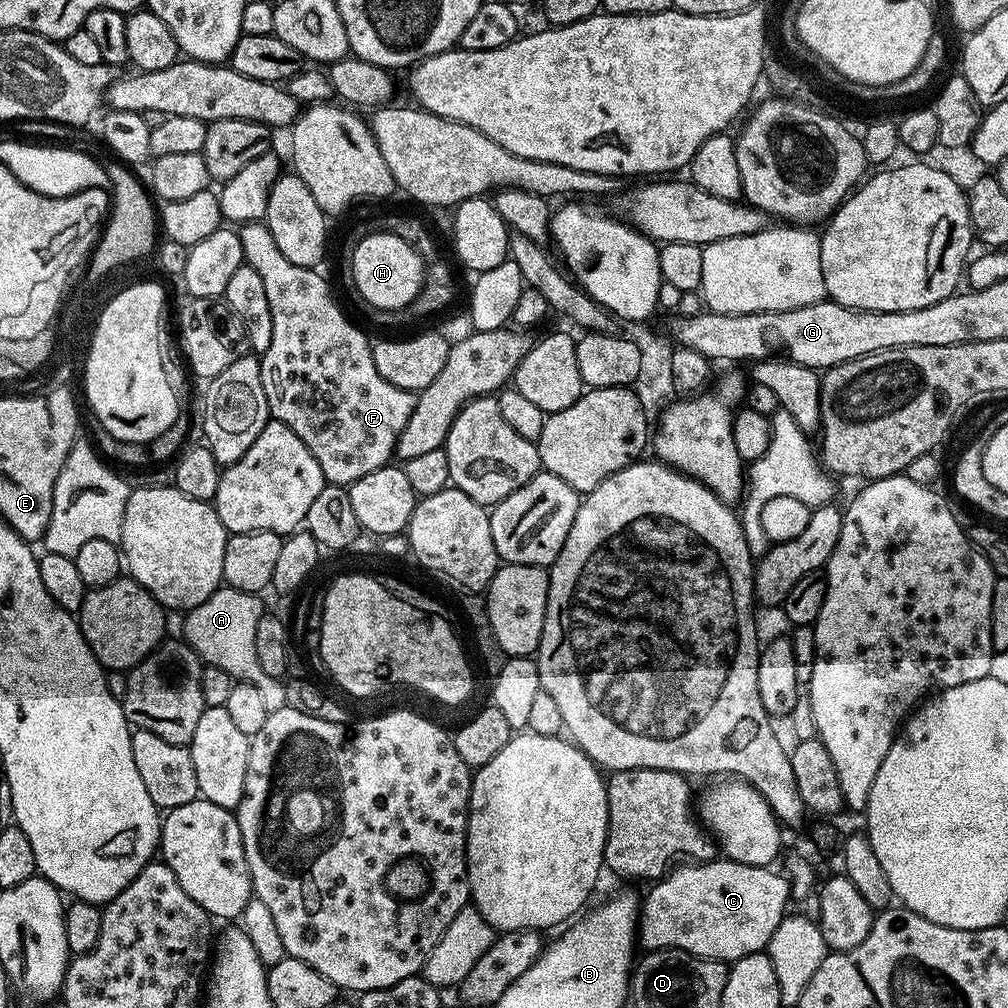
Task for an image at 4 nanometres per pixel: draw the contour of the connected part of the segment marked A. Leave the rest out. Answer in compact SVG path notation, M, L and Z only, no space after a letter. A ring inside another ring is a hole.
M221 586L215 594L206 598L197 608L191 609L184 620L183 639L200 655L205 665L213 664L226 674L230 674L233 681L245 680L258 686L259 692L266 698L266 710L270 713L285 707L285 681L266 674L258 662L258 650L254 650L254 634L258 630L258 622L265 615L266 608L260 601L261 597L254 592L243 592L237 588Z

